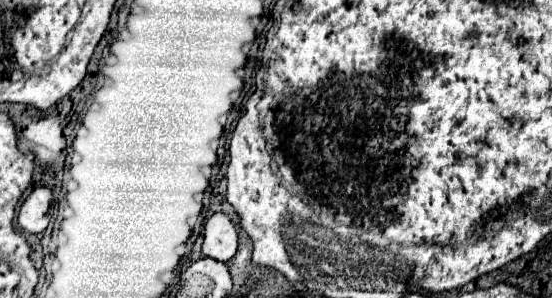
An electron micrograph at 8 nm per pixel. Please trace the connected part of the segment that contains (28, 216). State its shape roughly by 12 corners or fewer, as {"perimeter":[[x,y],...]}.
{"perimeter":[[35,187],[19,209],[19,227],[41,233],[51,221],[53,195]]}

